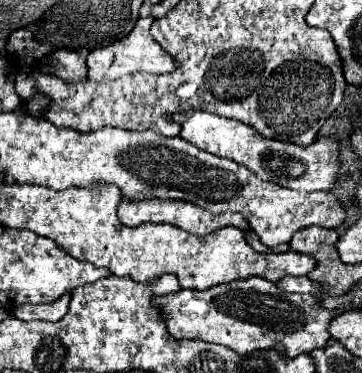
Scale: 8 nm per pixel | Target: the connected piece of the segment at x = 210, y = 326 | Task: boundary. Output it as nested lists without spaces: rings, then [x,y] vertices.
[[[254,277],[250,281],[234,281],[230,285],[218,285],[214,289],[206,289],[202,293],[194,293],[194,289],[180,289],[174,295],[156,297],[156,305],[160,307],[164,321],[168,325],[168,333],[176,339],[200,339],[210,343],[220,343],[236,353],[252,353],[254,349],[270,349],[276,343],[284,347],[286,357],[296,357],[298,353],[310,353],[314,349],[326,347],[330,333],[328,325],[330,321],[344,313],[344,309],[328,311],[324,309],[314,295],[298,295],[298,293],[286,293],[278,289],[276,285],[270,285],[270,281],[262,281],[260,277]]]

